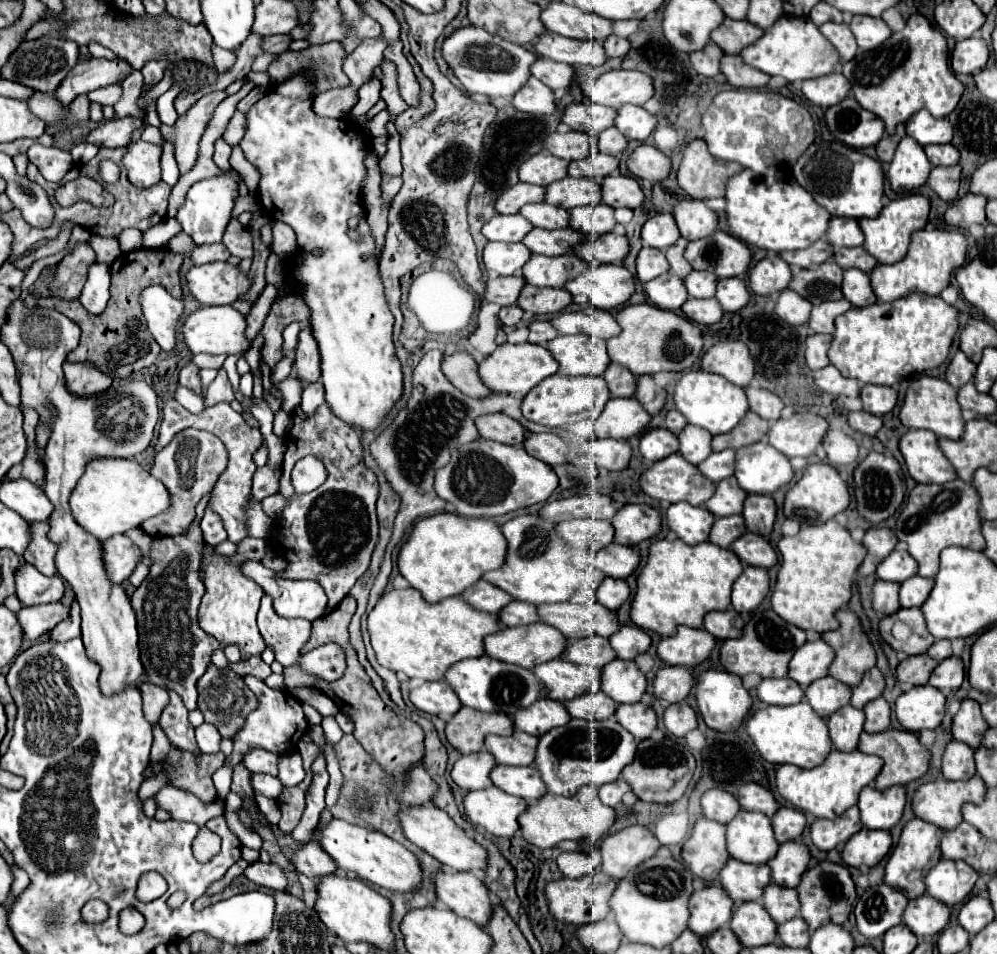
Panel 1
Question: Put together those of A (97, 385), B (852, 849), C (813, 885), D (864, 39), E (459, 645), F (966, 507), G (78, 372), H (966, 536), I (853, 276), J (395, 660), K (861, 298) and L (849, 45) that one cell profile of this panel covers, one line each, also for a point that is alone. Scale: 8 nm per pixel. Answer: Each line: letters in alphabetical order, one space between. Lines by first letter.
A G
B
C
D
E J
F H
I K
L

